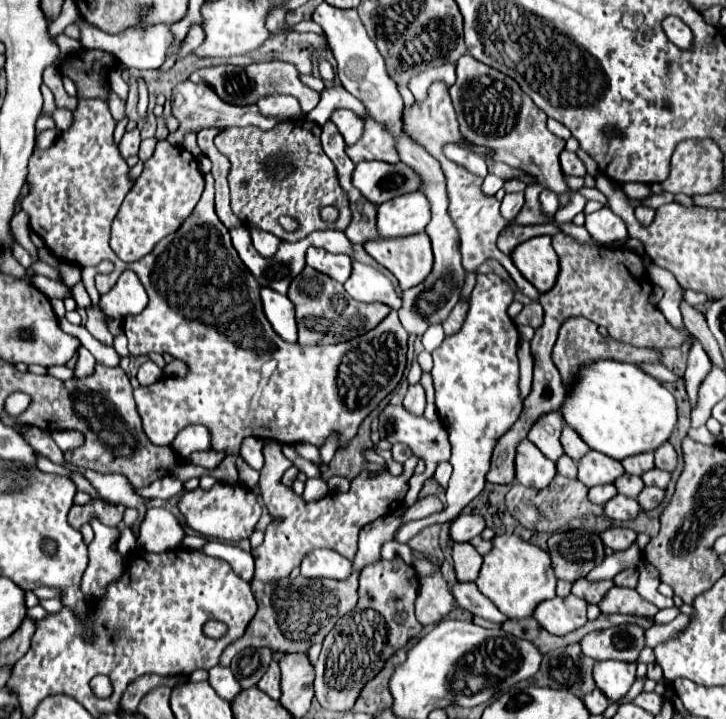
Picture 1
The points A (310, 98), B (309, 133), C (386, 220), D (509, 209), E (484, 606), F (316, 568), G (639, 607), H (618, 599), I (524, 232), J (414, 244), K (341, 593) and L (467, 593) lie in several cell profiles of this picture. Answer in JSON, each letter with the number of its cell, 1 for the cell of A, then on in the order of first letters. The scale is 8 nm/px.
{"A":1,"B":2,"C":3,"D":4,"E":5,"F":6,"G":7,"H":7,"I":8,"J":9,"K":10,"L":5}

